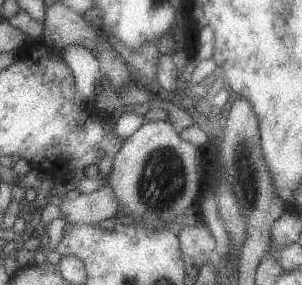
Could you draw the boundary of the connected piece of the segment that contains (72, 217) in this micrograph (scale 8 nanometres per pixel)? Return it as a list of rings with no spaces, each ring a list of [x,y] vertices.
[[[107,182],[92,193],[71,192],[60,205],[67,222],[97,225],[101,220],[117,217],[121,210],[114,190]]]

